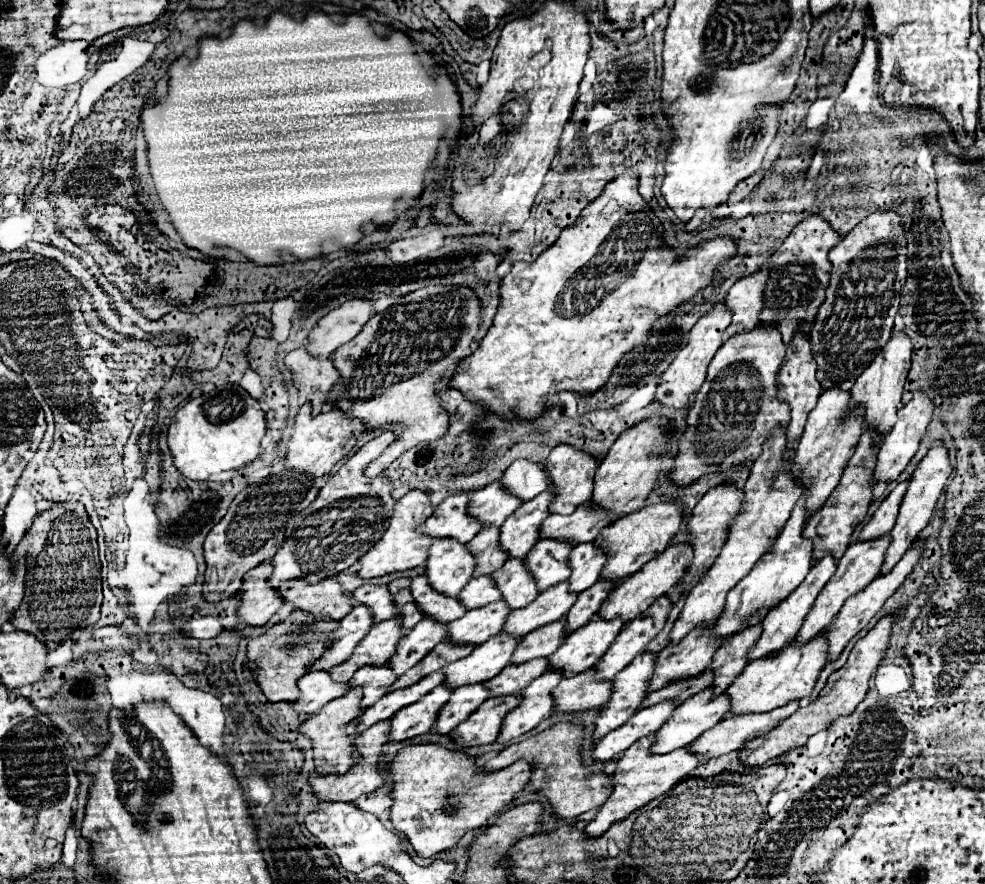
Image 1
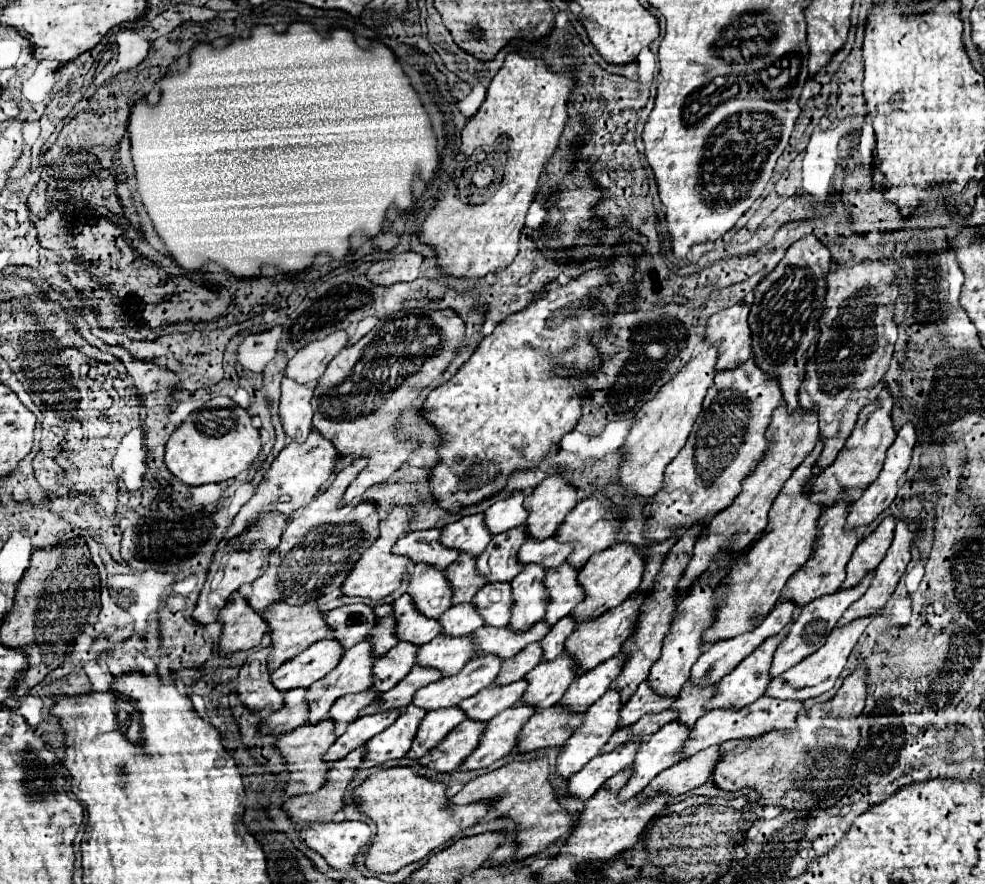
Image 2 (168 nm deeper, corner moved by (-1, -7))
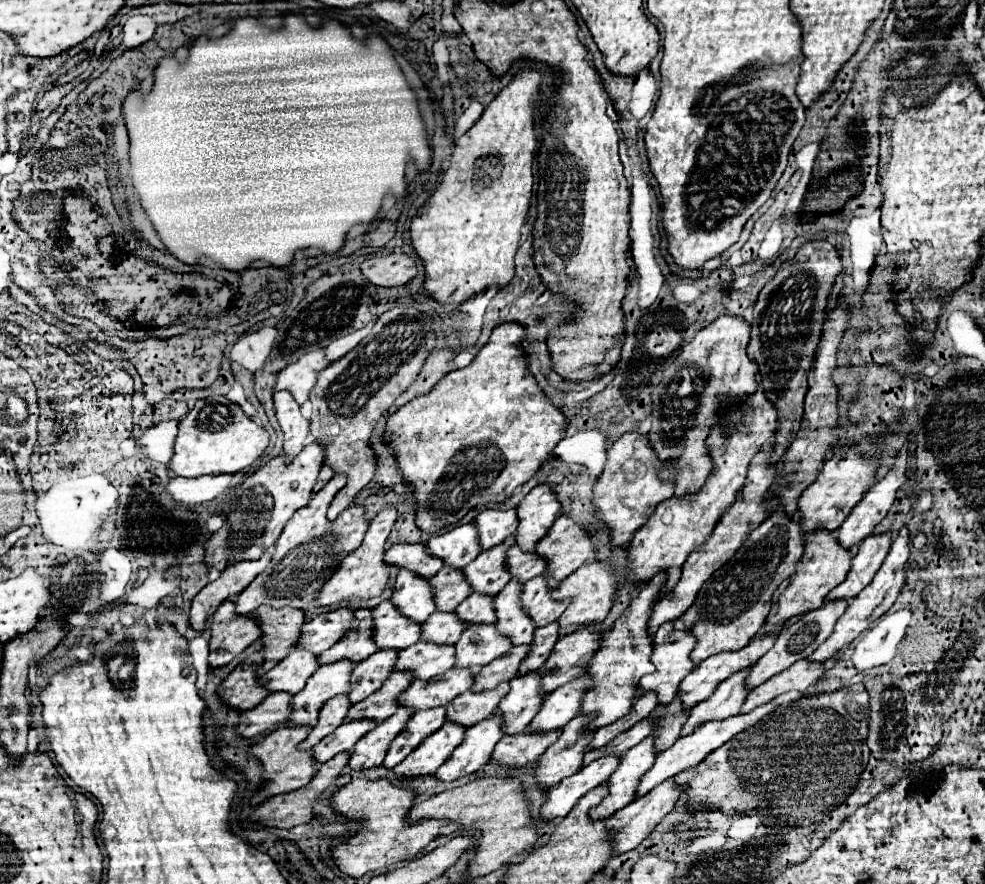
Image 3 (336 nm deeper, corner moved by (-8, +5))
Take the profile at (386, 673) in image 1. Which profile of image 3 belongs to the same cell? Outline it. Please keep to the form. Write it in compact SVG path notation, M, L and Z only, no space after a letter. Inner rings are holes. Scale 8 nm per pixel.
M346 693L336 695L336 697L332 697L328 703L324 703L316 727L314 727L312 733L300 743L300 747L310 749L310 747L314 747L322 737L330 735L336 727L340 727L340 725L344 723L344 719L346 719L350 707L352 707L352 701L350 701L350 697L348 697Z

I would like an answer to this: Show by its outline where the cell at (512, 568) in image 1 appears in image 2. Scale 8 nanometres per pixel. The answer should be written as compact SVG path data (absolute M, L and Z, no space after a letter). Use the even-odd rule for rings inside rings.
M493 583L485 585L477 591L471 603L481 611L485 625L489 627L505 627L511 617L511 585L509 583Z

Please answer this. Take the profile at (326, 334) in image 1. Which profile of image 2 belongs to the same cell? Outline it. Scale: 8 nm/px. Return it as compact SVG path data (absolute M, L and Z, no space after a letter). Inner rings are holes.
M335 331L327 339L309 343L301 351L297 351L297 355L289 361L289 365L285 369L285 377L293 379L301 385L315 383L325 373L331 359L345 345L347 345L347 333L345 331Z

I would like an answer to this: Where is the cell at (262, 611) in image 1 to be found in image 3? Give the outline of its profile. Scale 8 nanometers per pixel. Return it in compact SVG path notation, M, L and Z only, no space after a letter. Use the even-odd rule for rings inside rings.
M226 599L216 615L212 615L212 639L210 639L210 667L228 665L250 643L260 639L260 625L248 615L236 615L236 603Z

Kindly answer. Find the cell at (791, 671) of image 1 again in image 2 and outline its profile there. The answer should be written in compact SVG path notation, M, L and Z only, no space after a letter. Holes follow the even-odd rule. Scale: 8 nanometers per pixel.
M761 697L755 703L751 703L749 707L741 709L741 711L709 711L703 717L697 719L697 723L691 729L689 739L685 741L685 745L681 747L681 759L687 759L695 753L699 753L701 749L713 747L713 745L721 745L725 741L731 739L757 739L773 729L793 729L795 727L795 717L799 715L799 711L803 709L801 701L781 701L781 699L773 699L773 697Z

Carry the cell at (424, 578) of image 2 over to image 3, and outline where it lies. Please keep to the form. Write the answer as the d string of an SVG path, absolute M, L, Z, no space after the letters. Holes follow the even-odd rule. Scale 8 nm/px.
M402 567L396 577L396 589L390 601L400 607L402 615L416 623L424 623L436 611L430 577L422 577L414 571L408 571L406 567Z

